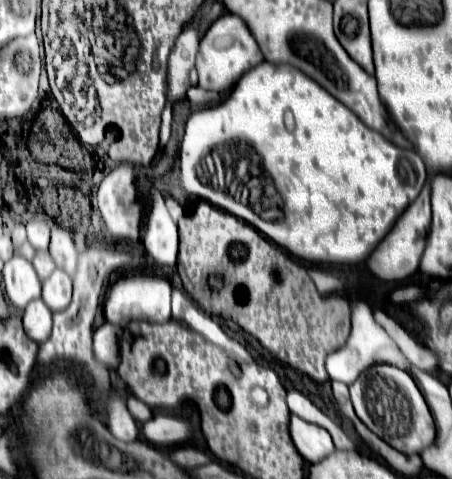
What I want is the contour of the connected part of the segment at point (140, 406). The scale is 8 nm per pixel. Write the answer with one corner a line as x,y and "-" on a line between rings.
130,396
127,399
127,407
136,422
148,422
152,418
152,410
144,402
140,402
136,396

